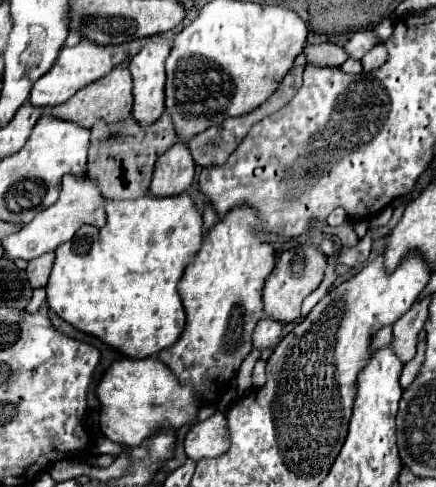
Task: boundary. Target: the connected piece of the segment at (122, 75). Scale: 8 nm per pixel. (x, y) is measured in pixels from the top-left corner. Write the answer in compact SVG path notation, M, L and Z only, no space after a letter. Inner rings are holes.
M117 66L111 70L111 74L107 74L101 82L93 82L89 86L85 86L83 90L79 90L73 98L69 98L67 102L55 106L49 110L51 116L59 118L59 120L67 120L67 122L75 122L83 128L91 128L97 120L105 120L105 122L121 122L123 118L127 118L131 114L131 106L133 106L133 94L131 94L131 74L127 68Z

